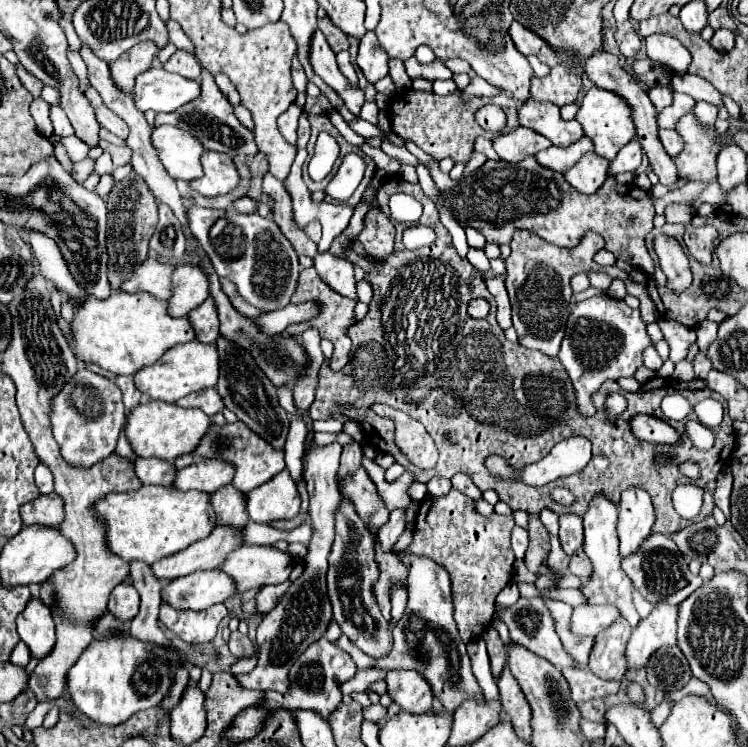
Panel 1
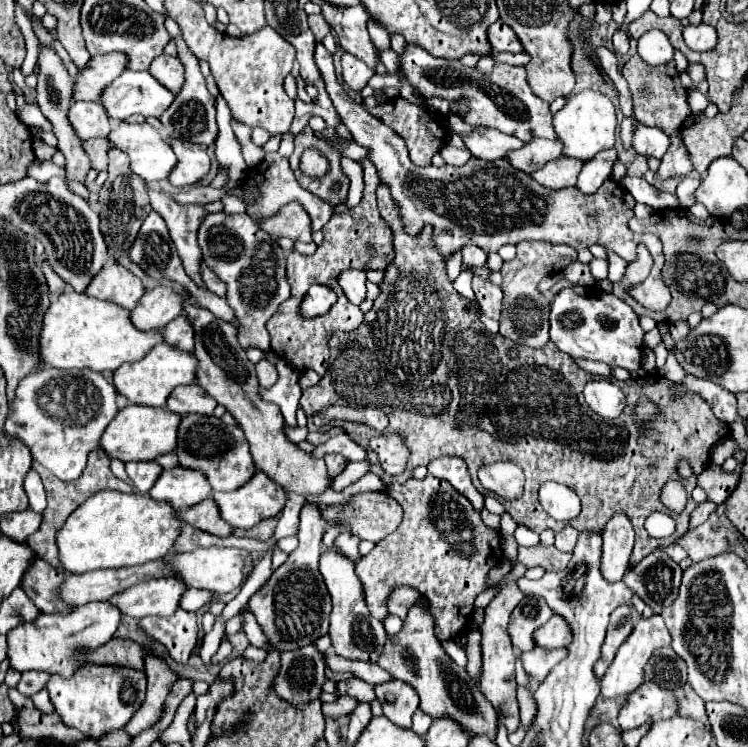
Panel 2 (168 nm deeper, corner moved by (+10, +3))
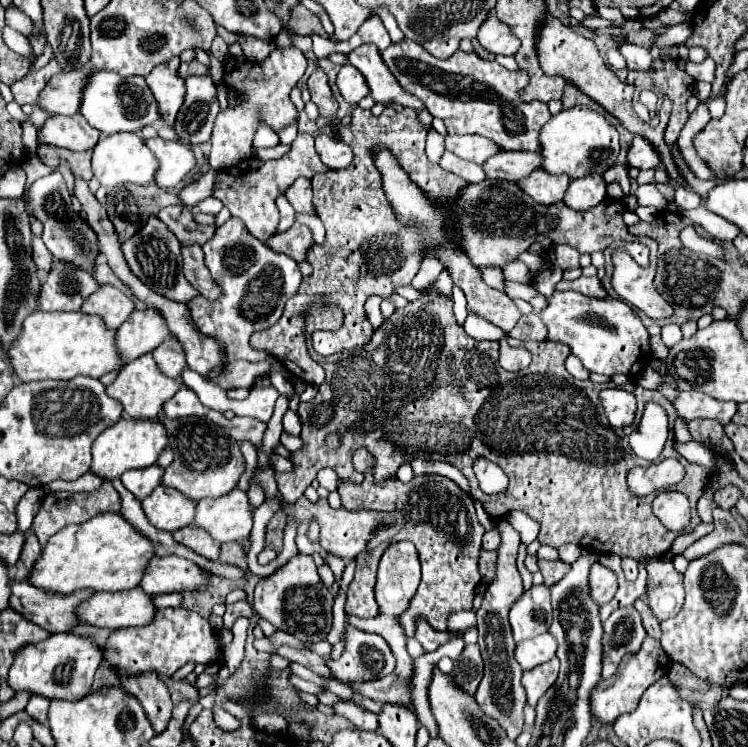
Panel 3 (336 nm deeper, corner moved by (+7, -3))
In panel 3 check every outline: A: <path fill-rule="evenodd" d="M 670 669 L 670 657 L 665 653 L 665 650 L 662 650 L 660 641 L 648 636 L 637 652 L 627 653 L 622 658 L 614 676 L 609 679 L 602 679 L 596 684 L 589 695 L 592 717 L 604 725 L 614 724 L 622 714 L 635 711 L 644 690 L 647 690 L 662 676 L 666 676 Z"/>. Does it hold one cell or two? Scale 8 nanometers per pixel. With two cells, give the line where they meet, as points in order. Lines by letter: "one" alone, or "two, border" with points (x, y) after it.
A: one

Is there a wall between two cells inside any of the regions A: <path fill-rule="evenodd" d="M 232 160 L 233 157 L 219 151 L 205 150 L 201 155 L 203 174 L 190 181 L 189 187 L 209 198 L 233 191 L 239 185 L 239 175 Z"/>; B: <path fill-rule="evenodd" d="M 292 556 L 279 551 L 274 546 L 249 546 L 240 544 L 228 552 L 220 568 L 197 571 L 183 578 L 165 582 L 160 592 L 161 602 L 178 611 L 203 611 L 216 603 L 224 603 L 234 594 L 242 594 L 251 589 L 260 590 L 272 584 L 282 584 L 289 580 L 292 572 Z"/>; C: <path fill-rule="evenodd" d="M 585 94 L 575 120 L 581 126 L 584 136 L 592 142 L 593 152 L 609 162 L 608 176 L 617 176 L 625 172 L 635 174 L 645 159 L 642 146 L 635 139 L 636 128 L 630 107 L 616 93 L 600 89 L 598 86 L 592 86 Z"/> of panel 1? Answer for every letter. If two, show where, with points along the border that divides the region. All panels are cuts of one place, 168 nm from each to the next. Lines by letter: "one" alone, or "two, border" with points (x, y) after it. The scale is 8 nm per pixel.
A: one
B: two, border (218, 569), (232, 580), (237, 593)
C: two, border (634, 139), (628, 142), (609, 162)

